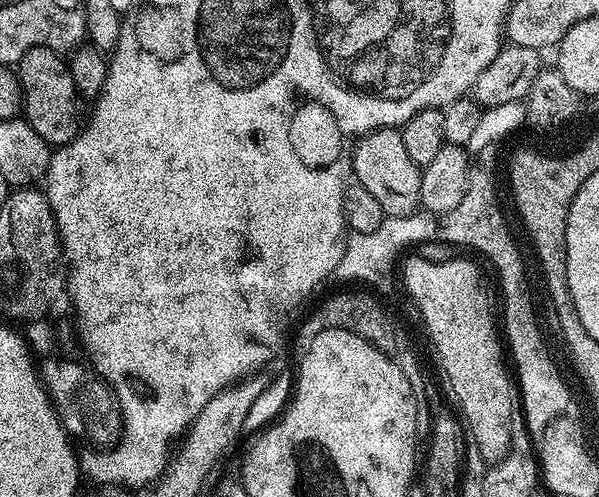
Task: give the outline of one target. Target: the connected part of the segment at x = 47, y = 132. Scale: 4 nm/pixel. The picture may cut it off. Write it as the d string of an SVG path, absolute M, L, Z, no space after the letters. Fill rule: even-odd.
M31 47L20 58L18 74L20 88L24 90L22 115L34 129L34 133L38 133L38 137L42 137L50 145L69 143L79 132L82 123L81 120L76 120L78 92L74 77L61 52L52 51L48 47Z

